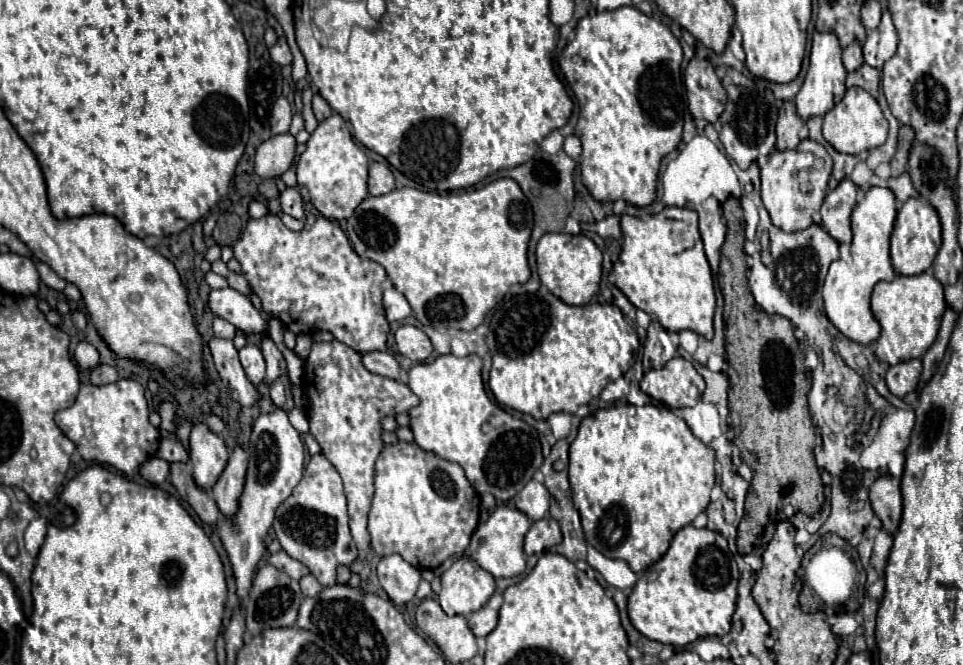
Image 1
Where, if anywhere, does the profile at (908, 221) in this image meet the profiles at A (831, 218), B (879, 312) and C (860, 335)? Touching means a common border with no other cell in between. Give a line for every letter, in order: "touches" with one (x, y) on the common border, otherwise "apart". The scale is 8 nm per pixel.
A: apart
B: touches (914, 275)
C: touches (889, 241)

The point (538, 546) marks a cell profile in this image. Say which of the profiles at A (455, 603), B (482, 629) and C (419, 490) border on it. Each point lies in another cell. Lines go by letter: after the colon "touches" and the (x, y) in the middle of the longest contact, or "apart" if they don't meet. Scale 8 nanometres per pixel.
A: apart
B: apart
C: apart

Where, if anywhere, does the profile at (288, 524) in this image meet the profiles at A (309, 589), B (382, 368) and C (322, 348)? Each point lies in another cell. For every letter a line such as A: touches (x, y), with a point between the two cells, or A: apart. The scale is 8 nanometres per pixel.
A: touches (317, 579)
B: apart
C: touches (346, 500)

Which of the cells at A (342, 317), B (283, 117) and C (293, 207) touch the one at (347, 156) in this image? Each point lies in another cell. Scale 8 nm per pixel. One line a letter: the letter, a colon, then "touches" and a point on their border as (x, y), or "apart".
A: touches (329, 218)
B: apart
C: touches (300, 192)

